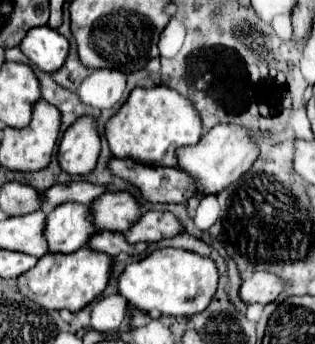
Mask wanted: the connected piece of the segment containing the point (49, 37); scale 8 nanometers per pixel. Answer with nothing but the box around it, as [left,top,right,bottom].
[20,25,70,73]

